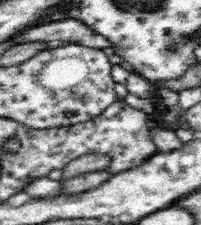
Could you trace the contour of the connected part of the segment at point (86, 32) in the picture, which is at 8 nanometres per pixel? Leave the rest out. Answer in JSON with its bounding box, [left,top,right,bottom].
[16,19,111,48]

